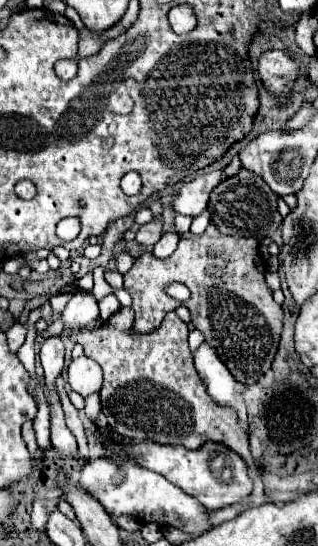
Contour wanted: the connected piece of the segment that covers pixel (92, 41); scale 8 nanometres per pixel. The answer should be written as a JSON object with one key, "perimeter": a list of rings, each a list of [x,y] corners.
{"perimeter":[[[81,28],[79,30],[79,54],[78,58],[87,58],[87,56],[93,56],[95,52],[101,50],[101,46],[115,38],[115,32],[113,30],[105,30],[101,34],[95,34],[95,32],[89,32],[87,28]]]}

